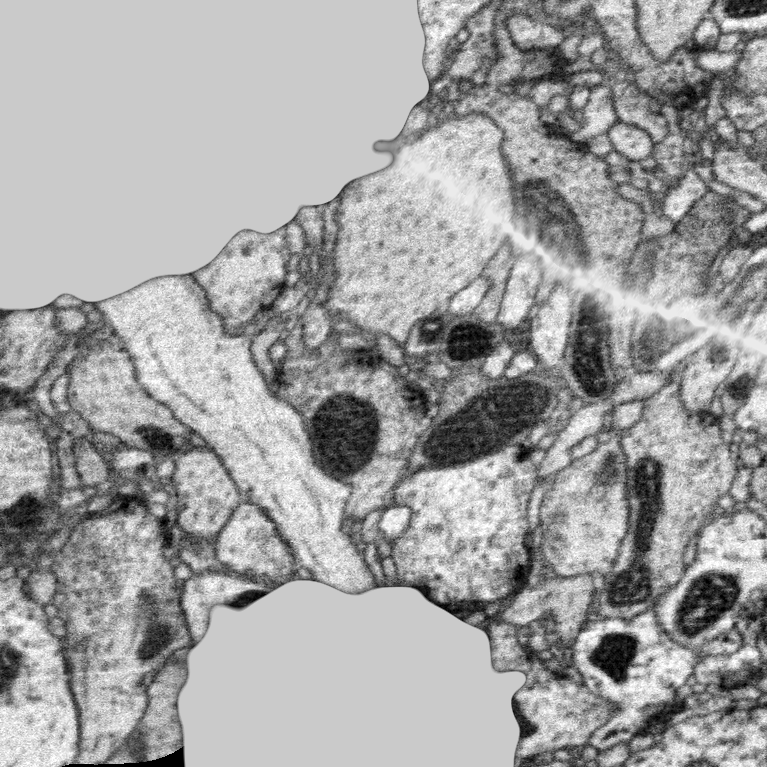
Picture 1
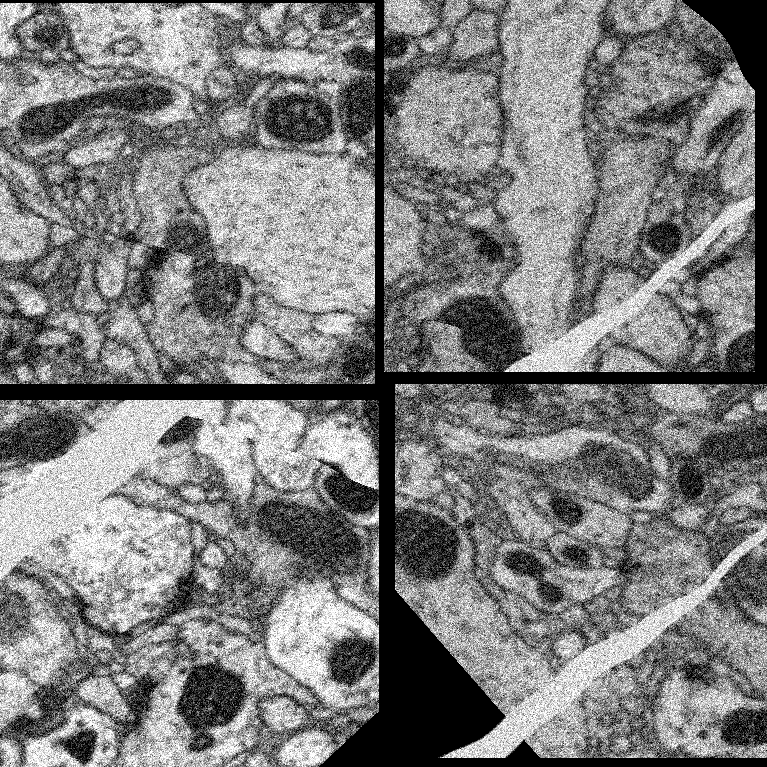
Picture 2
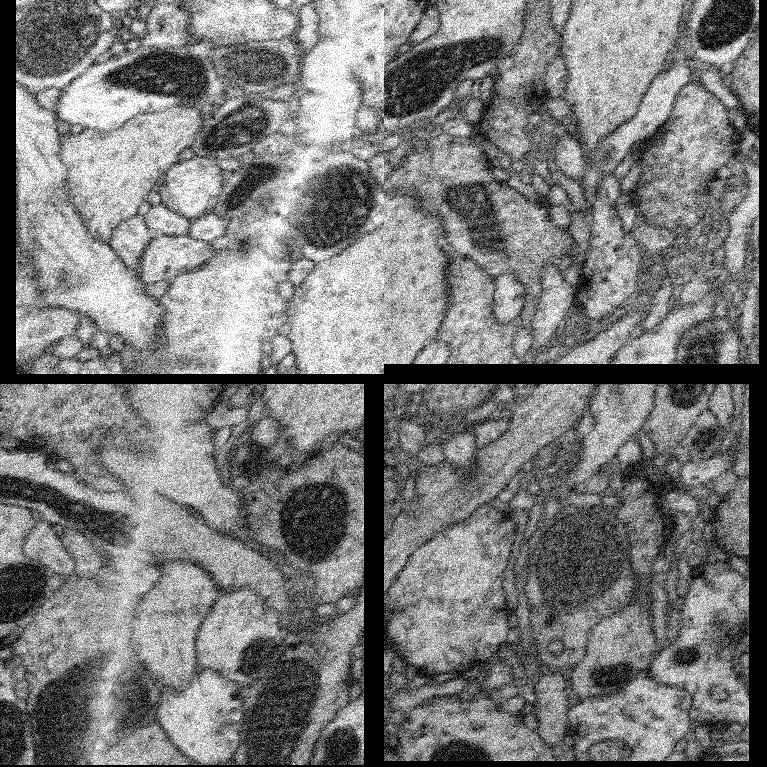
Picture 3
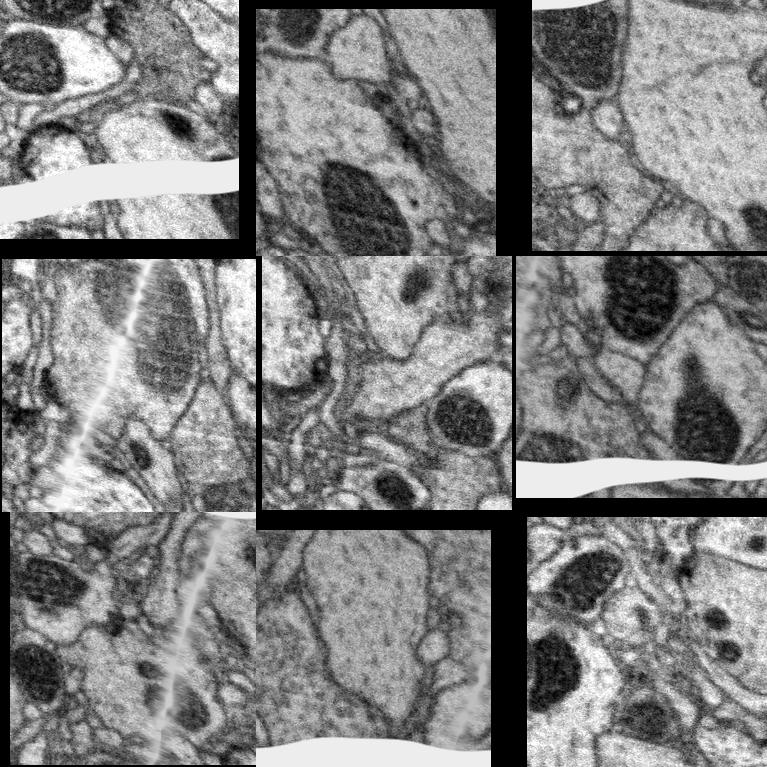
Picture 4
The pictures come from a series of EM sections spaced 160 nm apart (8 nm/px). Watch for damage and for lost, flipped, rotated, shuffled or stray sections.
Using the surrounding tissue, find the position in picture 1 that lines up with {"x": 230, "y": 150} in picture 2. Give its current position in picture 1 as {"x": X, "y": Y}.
{"x": 429, "y": 138}

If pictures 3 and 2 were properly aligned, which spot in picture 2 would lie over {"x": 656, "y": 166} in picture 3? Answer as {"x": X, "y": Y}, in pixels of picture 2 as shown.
{"x": 41, "y": 327}

